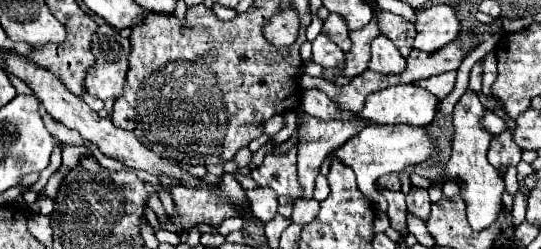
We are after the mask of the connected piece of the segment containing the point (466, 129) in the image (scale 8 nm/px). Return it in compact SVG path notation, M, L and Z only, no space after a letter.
M467 90L461 100L455 104L455 112L453 112L453 126L455 126L455 138L453 138L453 154L443 170L443 174L439 176L439 182L457 182L461 188L461 196L467 204L467 220L469 226L475 232L481 232L483 228L489 228L497 218L499 212L503 210L503 190L505 184L501 180L499 174L495 174L497 170L489 164L487 160L487 148L491 142L491 136L481 128L481 116L485 114L483 104L479 102L479 96L471 90Z

